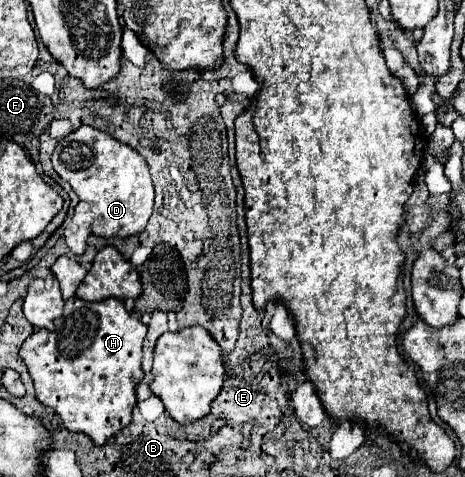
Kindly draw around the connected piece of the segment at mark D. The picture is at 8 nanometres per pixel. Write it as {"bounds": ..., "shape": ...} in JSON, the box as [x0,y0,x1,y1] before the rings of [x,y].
{"bounds":[51,126,155,238],"shape":[[[81,126],[57,142],[51,162],[55,172],[71,184],[79,200],[91,204],[95,216],[93,234],[103,238],[127,238],[145,230],[153,212],[155,192],[149,166],[133,148],[97,128]]]}

